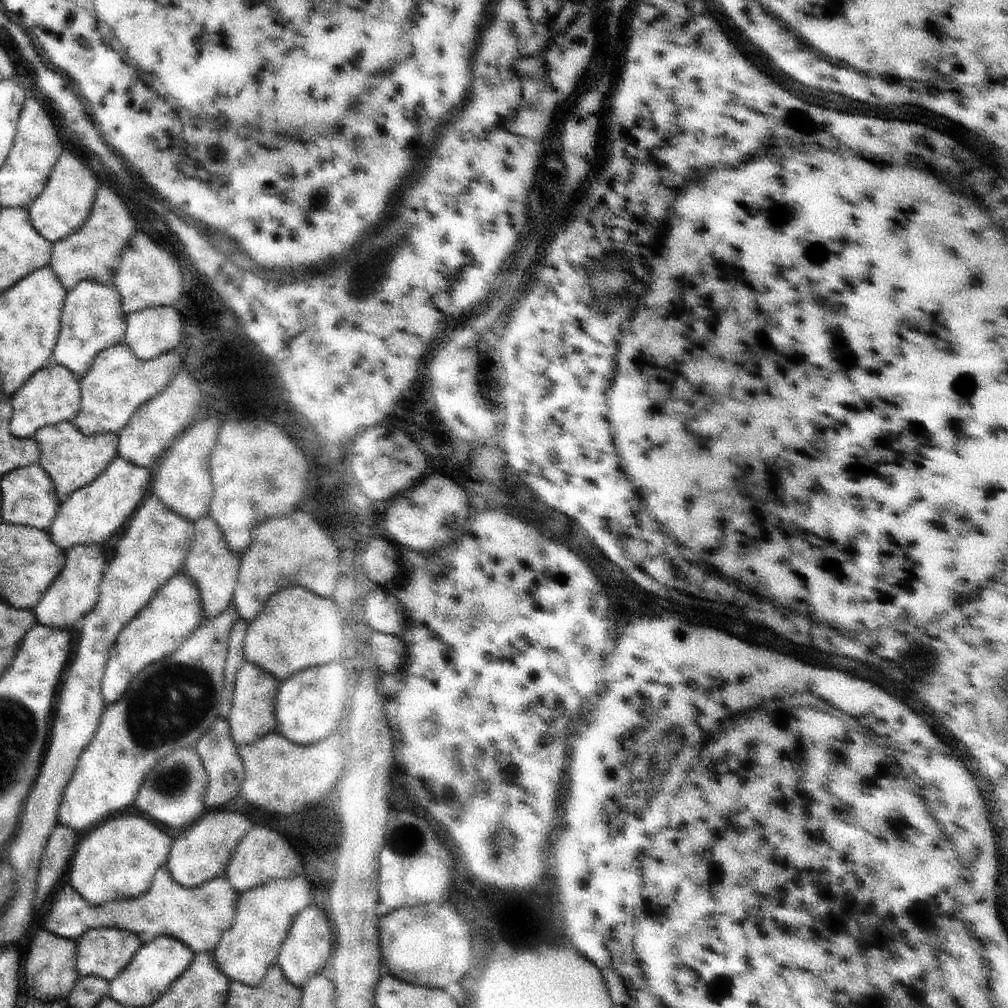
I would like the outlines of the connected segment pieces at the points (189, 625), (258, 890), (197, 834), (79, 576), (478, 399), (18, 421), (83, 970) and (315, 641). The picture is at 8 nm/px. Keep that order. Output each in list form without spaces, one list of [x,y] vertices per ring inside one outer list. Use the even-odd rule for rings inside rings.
[[[183,572],[172,576],[154,598],[128,623],[120,633],[120,644],[112,648],[112,660],[108,660],[108,672],[103,674],[103,698],[107,706],[123,698],[135,676],[151,664],[176,652],[182,643],[200,626],[204,617],[200,592],[196,584]]]
[[[304,876],[292,880],[269,880],[268,884],[255,886],[239,895],[234,914],[234,924],[226,930],[214,948],[214,960],[231,981],[255,987],[262,983],[272,964],[277,964],[281,946],[294,919],[312,904],[310,882]]]
[[[209,809],[192,823],[181,838],[173,840],[166,868],[172,878],[180,886],[186,888],[199,887],[213,878],[222,878],[226,874],[229,860],[237,849],[239,840],[247,833],[253,824],[238,812]]]
[[[79,545],[69,548],[67,550],[67,566],[63,568],[62,574],[47,588],[39,606],[33,608],[40,624],[69,631],[75,626],[79,626],[83,616],[96,608],[98,586],[100,586],[100,581],[104,576],[104,564],[106,564],[106,558],[104,558],[101,545]]]
[[[458,348],[454,352],[434,352],[430,370],[430,382],[432,382],[432,394],[438,408],[440,420],[448,426],[452,436],[466,440],[466,442],[482,442],[488,440],[488,436],[494,434],[494,416],[490,410],[486,410],[486,404],[478,392],[478,352],[474,348]]]
[[[54,365],[49,369],[41,368],[40,372],[35,373],[36,376],[32,375],[32,380],[27,380],[27,383],[10,397],[13,404],[10,429],[11,433],[18,438],[34,439],[39,428],[64,421],[71,422],[78,415],[78,408],[80,408],[78,382],[70,370]]]
[[[119,928],[90,929],[78,944],[78,970],[82,976],[116,980],[143,946],[134,932]]]
[[[292,585],[272,593],[272,596],[266,601],[264,610],[261,610],[249,621],[243,644],[244,660],[256,664],[258,668],[269,672],[281,682],[304,668],[312,668],[318,664],[328,664],[332,660],[340,660],[342,650],[344,650],[344,642],[346,642],[344,618],[338,612],[336,604],[328,597],[324,598],[304,590],[300,586]]]

